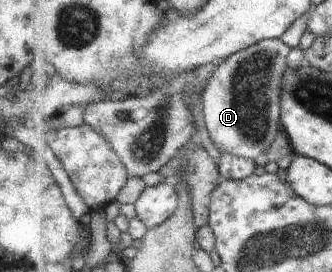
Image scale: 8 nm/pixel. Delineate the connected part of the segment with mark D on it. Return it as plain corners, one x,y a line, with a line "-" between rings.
282,39
261,41
231,55
208,79
201,106
210,137
222,155
253,160
273,147
282,131
281,83
290,68
290,51

